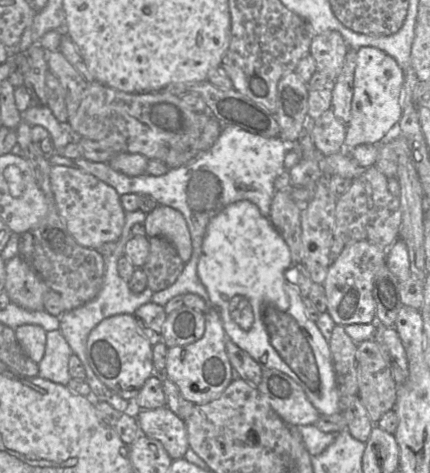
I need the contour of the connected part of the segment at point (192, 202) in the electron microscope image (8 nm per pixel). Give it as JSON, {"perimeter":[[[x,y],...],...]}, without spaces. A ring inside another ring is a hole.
{"perimeter":[[[223,126],[222,131],[207,151],[198,155],[190,163],[172,168],[166,174],[154,176],[143,174],[136,177],[115,171],[106,162],[92,162],[85,158],[74,160],[83,172],[91,174],[113,187],[122,196],[129,193],[147,194],[159,205],[172,207],[184,216],[192,242],[192,254],[183,271],[168,288],[155,292],[151,302],[165,306],[177,295],[194,293],[209,306],[209,295],[197,274],[197,264],[202,251],[202,242],[210,220],[225,207],[241,200],[254,203],[264,217],[269,217],[270,206],[275,193],[274,180],[284,170],[284,158],[288,144],[277,137],[264,137],[245,131],[238,126]]]}

